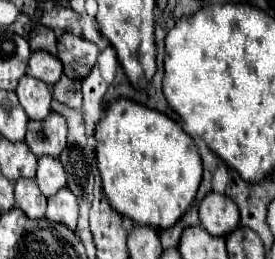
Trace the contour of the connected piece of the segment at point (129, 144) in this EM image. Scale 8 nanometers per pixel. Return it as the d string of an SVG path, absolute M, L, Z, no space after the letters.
M116 99L110 103L104 117L96 123L96 163L110 205L134 223L150 225L154 229L172 227L186 213L202 179L202 161L192 137L168 115L130 99Z

